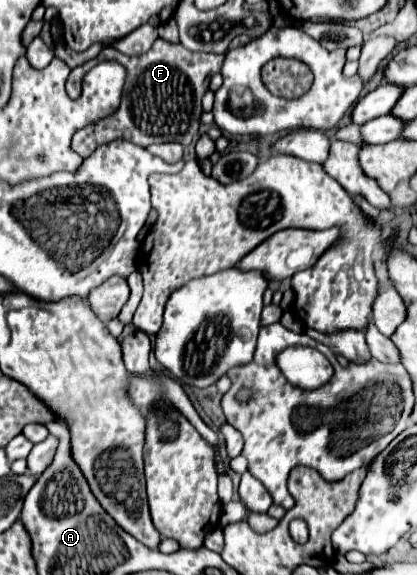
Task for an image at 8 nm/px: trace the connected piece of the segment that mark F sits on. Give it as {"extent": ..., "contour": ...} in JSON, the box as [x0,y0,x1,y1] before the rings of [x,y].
{"extent":[70,39,224,157],"contour":[[[156,39],[152,49],[138,57],[128,57],[116,49],[102,49],[96,59],[90,59],[70,72],[74,73],[74,83],[80,83],[80,94],[82,79],[88,69],[104,59],[114,59],[118,63],[124,63],[124,67],[128,67],[128,79],[126,79],[122,103],[116,115],[92,127],[84,127],[76,131],[76,135],[72,137],[72,149],[78,151],[78,155],[88,157],[100,145],[112,143],[116,139],[130,141],[140,147],[148,147],[152,143],[166,143],[166,141],[174,141],[180,145],[192,143],[192,137],[198,133],[198,121],[202,115],[202,105],[200,105],[202,95],[208,91],[212,75],[220,73],[224,55],[194,53],[180,43],[170,43],[166,39]]]}

